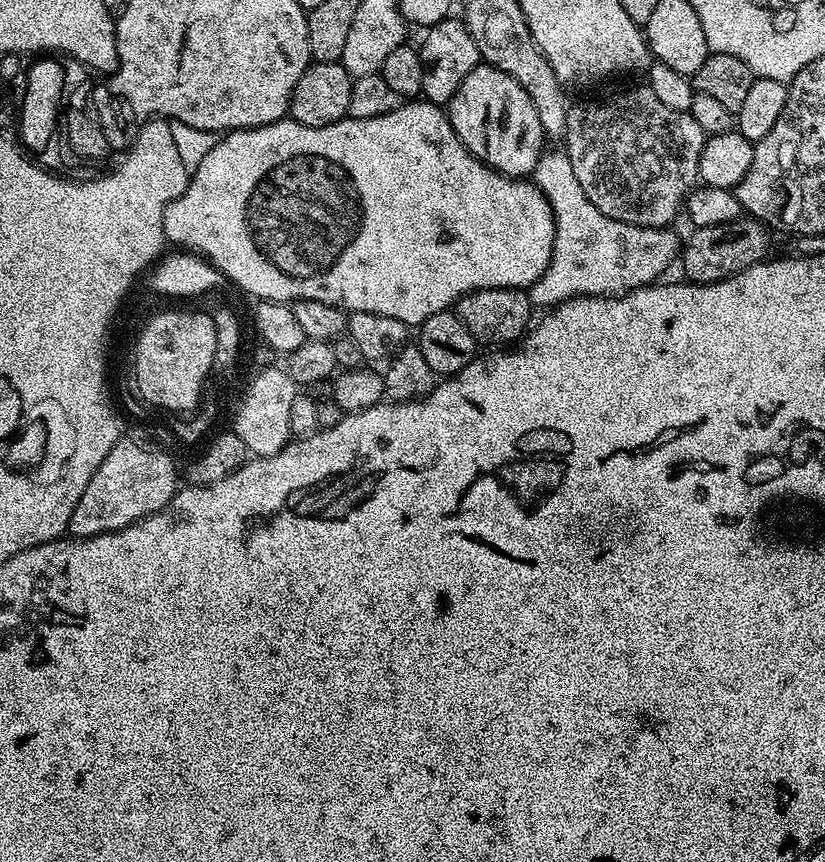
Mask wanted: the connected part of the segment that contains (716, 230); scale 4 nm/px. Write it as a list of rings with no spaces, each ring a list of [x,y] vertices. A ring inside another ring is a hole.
[[[741,218],[732,222],[722,222],[718,226],[693,227],[692,233],[682,244],[684,272],[693,284],[713,284],[725,280],[727,276],[738,274],[750,266],[759,264],[769,255],[769,229],[759,220]]]

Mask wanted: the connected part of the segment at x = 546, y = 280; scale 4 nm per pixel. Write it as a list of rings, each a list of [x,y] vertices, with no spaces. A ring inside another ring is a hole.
[[[545,151],[535,164],[532,180],[536,187],[542,189],[555,214],[555,240],[550,262],[542,278],[528,290],[529,299],[535,307],[555,307],[574,296],[621,295],[634,288],[655,283],[663,277],[660,275],[669,268],[674,258],[679,257],[680,238],[672,232],[673,229],[634,226],[632,223],[618,222],[602,214],[583,193],[566,152]]]

